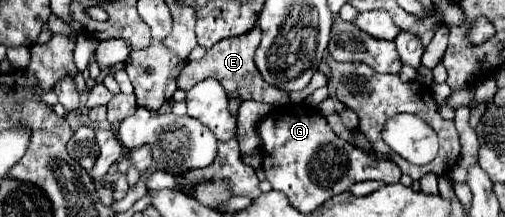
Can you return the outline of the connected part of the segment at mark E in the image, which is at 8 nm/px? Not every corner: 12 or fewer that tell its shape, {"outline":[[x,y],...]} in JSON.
{"outline":[[260,28],[226,38],[188,62],[178,88],[218,80],[230,98],[288,104],[260,76]]}

